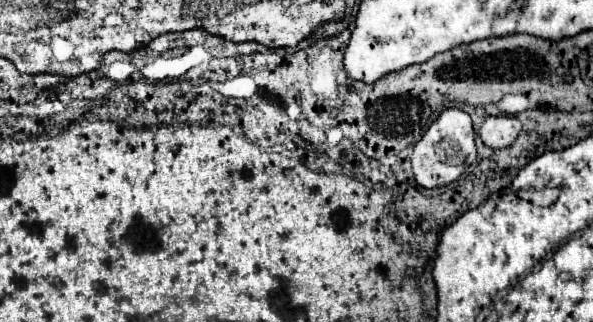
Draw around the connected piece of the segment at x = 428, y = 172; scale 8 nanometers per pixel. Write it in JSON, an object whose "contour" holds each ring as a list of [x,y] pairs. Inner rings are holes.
{"contour":[[[447,108],[439,114],[439,118],[429,126],[425,136],[417,142],[413,152],[413,176],[419,186],[423,188],[435,188],[445,186],[449,182],[455,182],[469,164],[473,164],[477,158],[475,152],[475,134],[471,116],[459,108]]]}

